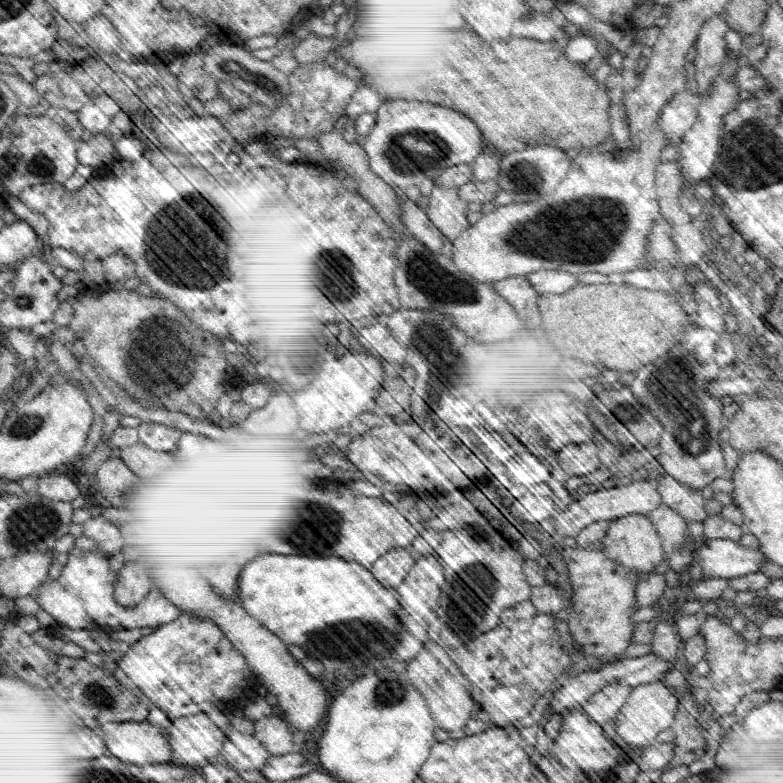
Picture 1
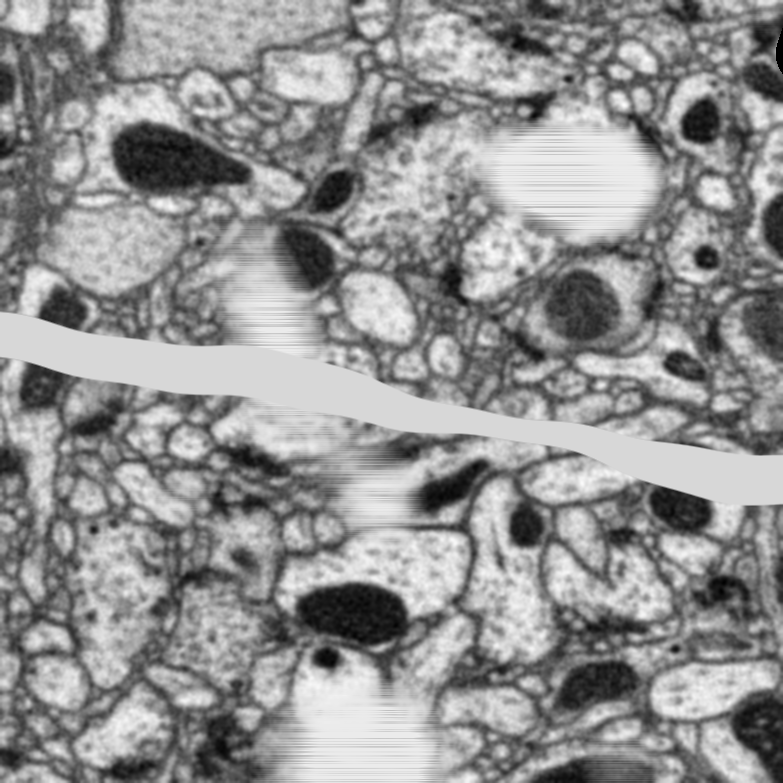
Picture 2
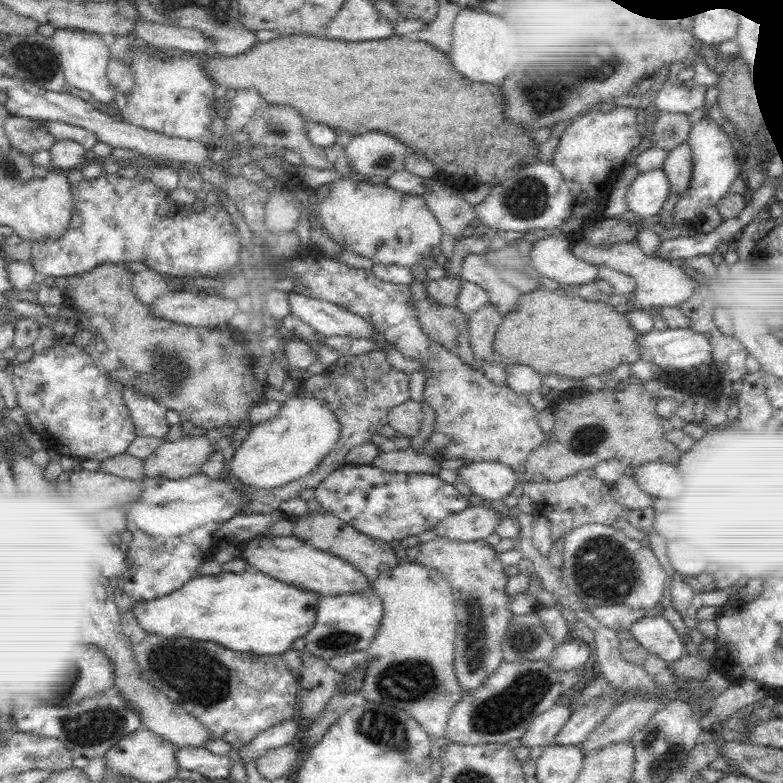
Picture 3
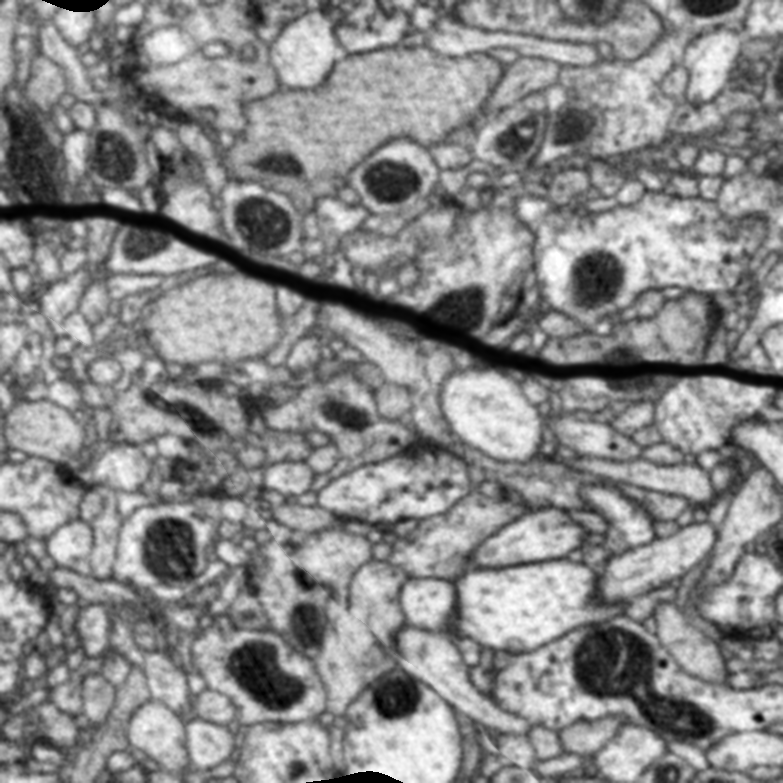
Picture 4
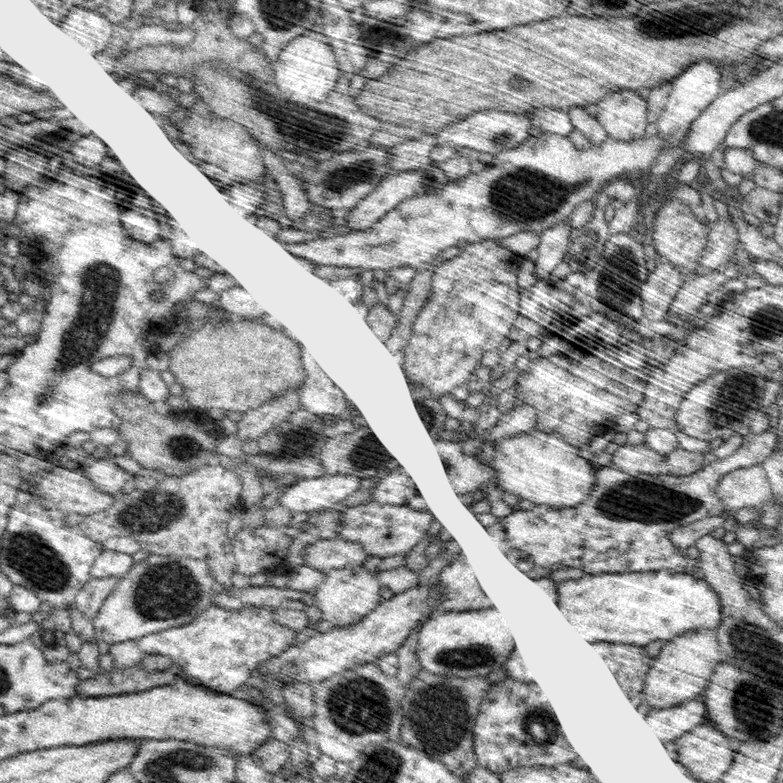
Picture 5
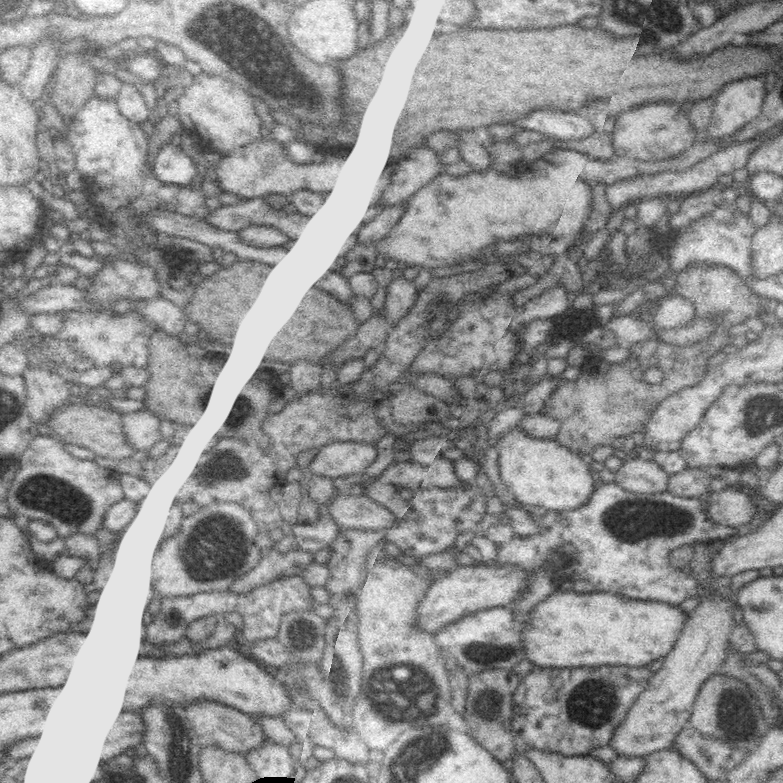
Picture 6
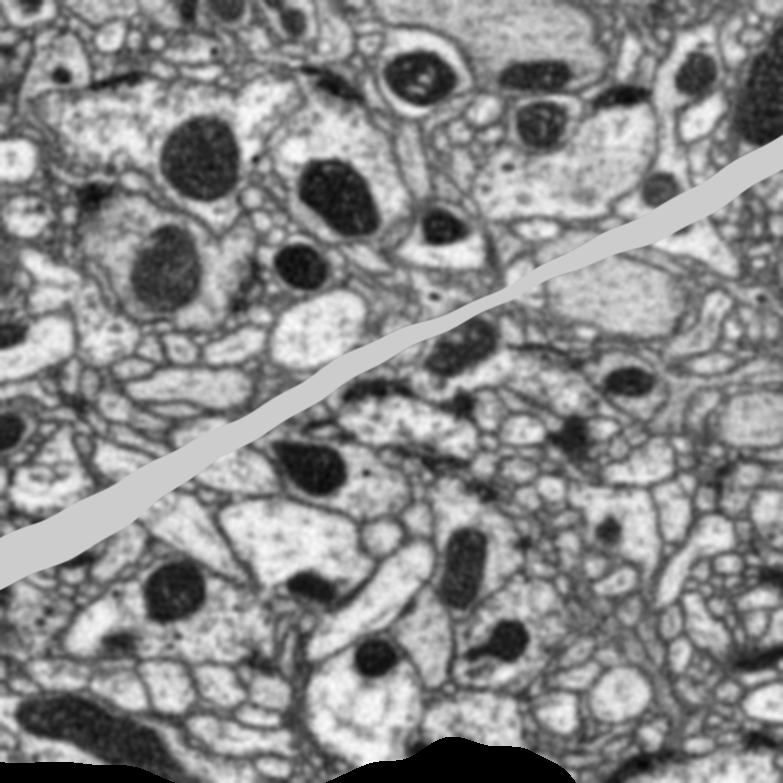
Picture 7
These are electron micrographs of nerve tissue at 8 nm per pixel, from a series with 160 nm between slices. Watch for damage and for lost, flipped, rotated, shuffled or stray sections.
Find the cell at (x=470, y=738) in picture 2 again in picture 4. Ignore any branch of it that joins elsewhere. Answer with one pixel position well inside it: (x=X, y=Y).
(x=587, y=738)

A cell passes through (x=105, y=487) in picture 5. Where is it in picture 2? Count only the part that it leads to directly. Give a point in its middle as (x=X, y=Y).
(x=143, y=490)

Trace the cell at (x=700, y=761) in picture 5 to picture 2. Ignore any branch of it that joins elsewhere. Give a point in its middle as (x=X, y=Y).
(x=504, y=710)

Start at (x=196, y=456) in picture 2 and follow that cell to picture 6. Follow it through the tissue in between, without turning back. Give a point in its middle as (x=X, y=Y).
(x=338, y=460)

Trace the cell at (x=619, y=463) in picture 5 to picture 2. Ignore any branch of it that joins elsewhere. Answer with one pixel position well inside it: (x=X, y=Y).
(x=444, y=357)

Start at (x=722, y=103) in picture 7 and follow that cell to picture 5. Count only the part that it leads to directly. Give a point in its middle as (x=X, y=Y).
(x=141, y=223)

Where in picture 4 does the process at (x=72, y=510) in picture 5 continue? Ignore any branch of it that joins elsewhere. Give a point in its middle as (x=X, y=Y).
(x=37, y=428)

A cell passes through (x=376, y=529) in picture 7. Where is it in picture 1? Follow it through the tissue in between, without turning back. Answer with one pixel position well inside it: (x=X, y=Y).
(x=391, y=570)

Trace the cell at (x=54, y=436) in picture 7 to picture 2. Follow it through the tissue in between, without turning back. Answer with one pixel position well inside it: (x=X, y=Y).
(x=633, y=591)

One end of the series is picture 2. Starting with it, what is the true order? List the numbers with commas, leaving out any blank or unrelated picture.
2, 1, 7, 4, 3, 6, 5

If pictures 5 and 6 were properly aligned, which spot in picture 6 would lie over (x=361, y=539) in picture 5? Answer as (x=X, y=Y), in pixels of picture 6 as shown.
(x=399, y=531)

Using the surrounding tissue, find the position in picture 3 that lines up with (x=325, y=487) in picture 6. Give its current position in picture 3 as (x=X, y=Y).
(x=488, y=510)

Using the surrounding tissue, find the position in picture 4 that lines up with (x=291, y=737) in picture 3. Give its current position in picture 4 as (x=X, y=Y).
(x=502, y=736)

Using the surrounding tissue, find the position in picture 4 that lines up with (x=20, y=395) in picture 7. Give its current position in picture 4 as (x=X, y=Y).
(x=766, y=491)

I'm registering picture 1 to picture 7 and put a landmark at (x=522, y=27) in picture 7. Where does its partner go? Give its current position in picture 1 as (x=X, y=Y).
(x=501, y=93)

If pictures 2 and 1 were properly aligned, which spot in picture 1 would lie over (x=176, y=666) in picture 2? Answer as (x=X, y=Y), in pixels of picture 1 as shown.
(x=546, y=687)

